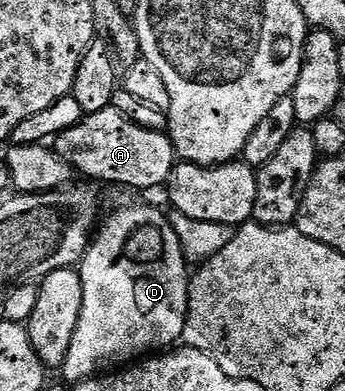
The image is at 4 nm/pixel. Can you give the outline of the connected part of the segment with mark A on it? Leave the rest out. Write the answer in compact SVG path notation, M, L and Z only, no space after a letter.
M108 108L87 113L76 127L68 127L53 138L54 152L83 173L91 182L107 181L110 185L127 185L130 189L154 189L165 186L176 164L174 144L166 133L157 133L129 121L120 111Z

